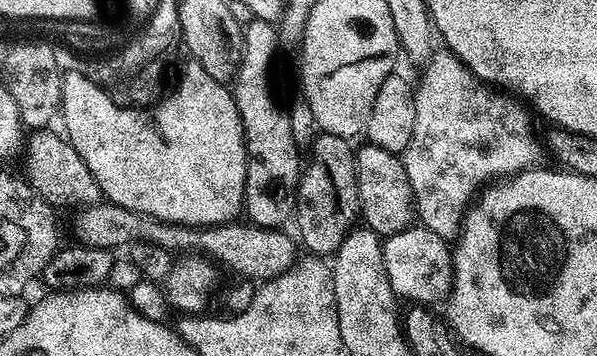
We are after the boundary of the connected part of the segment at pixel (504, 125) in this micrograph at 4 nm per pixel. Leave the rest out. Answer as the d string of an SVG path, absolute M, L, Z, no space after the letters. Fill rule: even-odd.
M435 51L423 72L422 81L414 88L416 130L412 130L406 151L401 153L402 165L414 191L416 216L420 224L450 242L457 237L462 227L462 217L482 185L495 178L513 176L528 167L526 148L533 146L534 132L526 117L527 109L513 95L495 90L476 74L472 74L472 70L468 70L468 66L464 66L464 62L453 52Z

